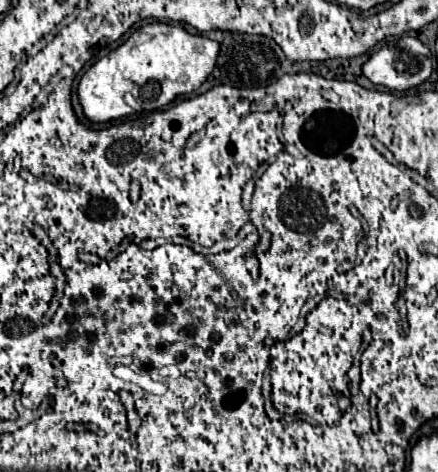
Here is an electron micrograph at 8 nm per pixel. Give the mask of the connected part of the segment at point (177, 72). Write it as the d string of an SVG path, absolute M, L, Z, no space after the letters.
M151 22L137 28L127 42L97 60L79 82L79 102L91 122L109 122L123 116L163 110L175 96L197 90L213 72L219 42L187 32L181 24Z

